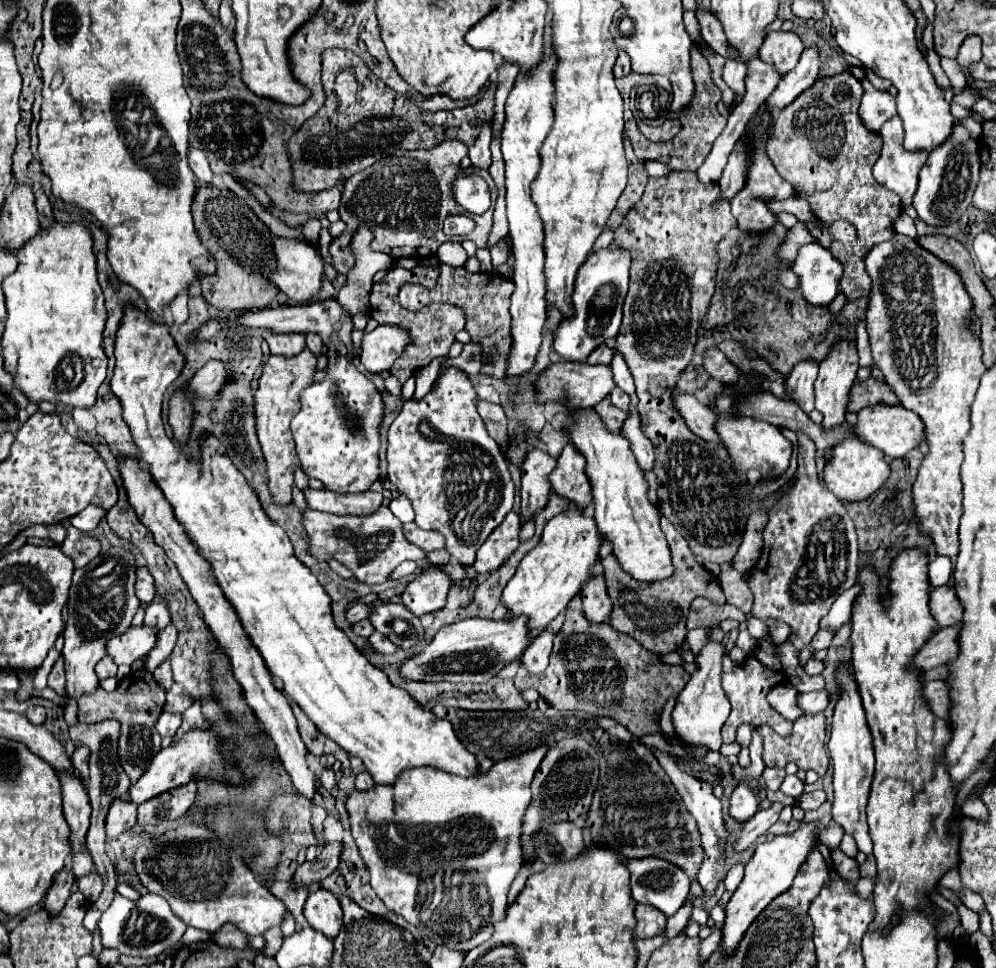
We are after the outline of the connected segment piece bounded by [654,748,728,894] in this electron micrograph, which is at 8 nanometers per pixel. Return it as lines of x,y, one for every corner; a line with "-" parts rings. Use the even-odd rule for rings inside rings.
654,748
654,756
658,758
660,766
664,768
664,772
670,776
674,788
678,790
678,794
682,796
688,812
696,818
696,824
698,824
698,830
700,830
700,836
702,836
702,848
704,848
704,862
698,870
698,882
700,886
704,888
706,894
712,894
716,890
716,884
718,884
718,878
722,876
724,872
724,850
726,850
726,830
724,830
724,820
722,820
722,806
720,806
720,800
712,794
712,786
708,782
702,782
690,774
684,774
678,770
676,762
670,758
668,752
662,752
658,748

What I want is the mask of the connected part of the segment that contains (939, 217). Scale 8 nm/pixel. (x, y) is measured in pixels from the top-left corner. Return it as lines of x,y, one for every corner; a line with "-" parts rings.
954,120
954,130
932,154
920,170
920,184
914,194
914,208
918,216
930,226
948,226
958,222
972,202
974,188
980,178
980,152
978,140
964,128
962,120

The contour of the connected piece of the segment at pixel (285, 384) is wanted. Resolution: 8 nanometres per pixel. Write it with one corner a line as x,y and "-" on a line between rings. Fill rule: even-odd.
304,348
294,358
284,356
270,356
262,368
262,376
258,380
258,390
254,394
256,406
256,434
264,450
264,458
268,462
268,478
270,478
270,492
276,504
288,506
292,502
292,484
294,484
294,466
298,464
296,448
290,432
290,422
294,414
300,410
300,390
312,384
316,374
316,356

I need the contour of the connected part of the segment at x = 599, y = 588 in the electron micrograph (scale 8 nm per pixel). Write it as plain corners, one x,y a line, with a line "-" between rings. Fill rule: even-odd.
596,576
588,584
584,584
580,596
582,596
582,604
584,604
584,616
592,624
608,622
610,612
612,612
612,602
606,594
604,576

